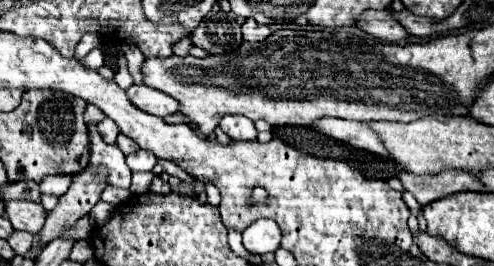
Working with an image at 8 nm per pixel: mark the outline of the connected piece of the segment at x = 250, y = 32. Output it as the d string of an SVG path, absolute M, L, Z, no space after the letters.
M248 18L242 24L242 34L244 34L244 40L248 40L248 42L262 42L262 40L266 40L270 36L270 28L260 26L252 18Z

